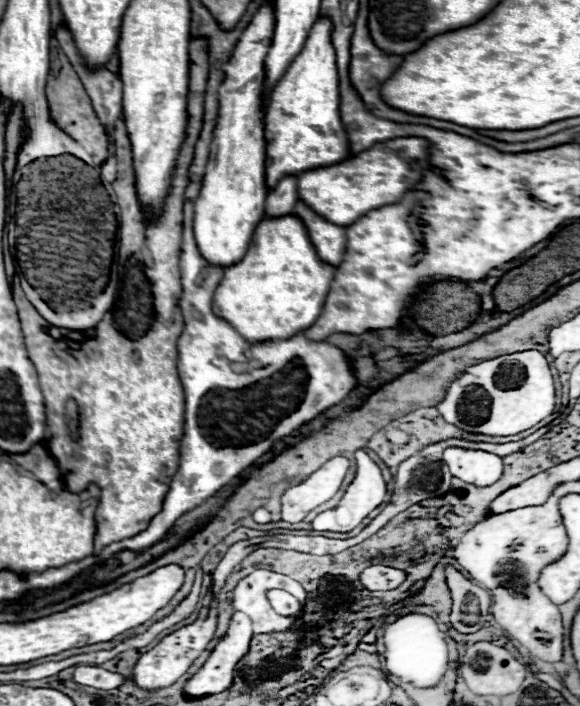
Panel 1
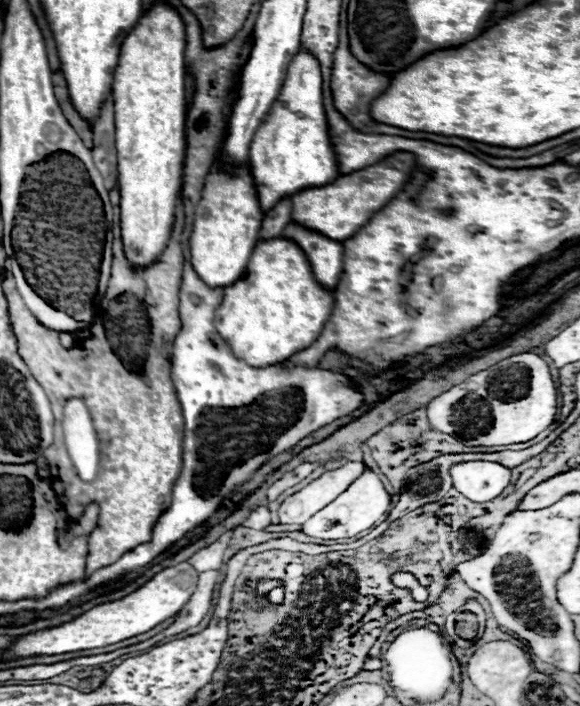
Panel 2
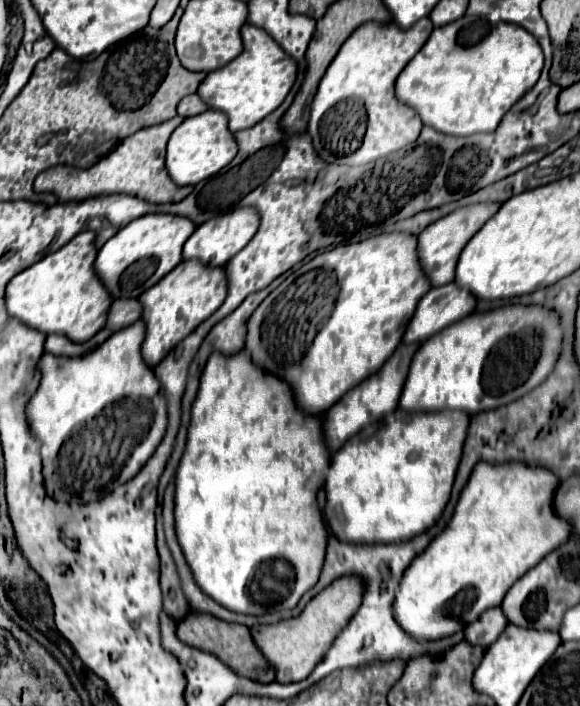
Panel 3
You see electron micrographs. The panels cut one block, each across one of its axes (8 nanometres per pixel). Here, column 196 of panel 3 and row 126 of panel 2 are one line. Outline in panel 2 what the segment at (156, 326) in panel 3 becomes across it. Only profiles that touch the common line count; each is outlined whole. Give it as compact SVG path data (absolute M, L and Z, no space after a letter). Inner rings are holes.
M300 52L300 56L296 56L296 60L292 60L292 64L288 66L288 80L284 80L284 88L280 90L280 96L276 98L272 112L266 116L264 124L260 126L260 132L256 132L250 144L248 166L254 178L254 188L256 188L256 196L262 212L272 210L276 202L282 200L284 196L294 196L304 188L316 188L338 178L336 156L328 142L328 128L326 128L324 106L322 106L320 66L314 60L314 56L310 56L308 52Z

